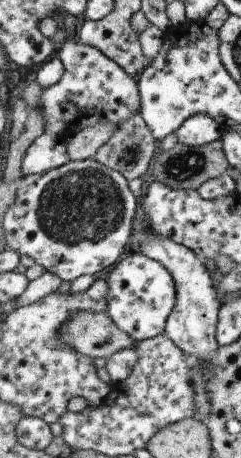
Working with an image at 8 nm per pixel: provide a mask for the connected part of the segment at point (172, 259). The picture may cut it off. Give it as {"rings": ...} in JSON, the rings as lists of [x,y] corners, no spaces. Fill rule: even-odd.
{"rings":[[[140,205],[134,220],[134,233],[131,239],[131,252],[143,253],[149,258],[161,261],[176,280],[177,302],[172,315],[166,324],[166,334],[179,348],[182,348],[191,359],[199,360],[203,365],[212,365],[212,354],[220,347],[217,338],[218,324],[222,302],[217,286],[209,276],[206,263],[202,261],[193,249],[187,248],[175,241],[158,237],[148,231],[144,216],[144,207]]]}

